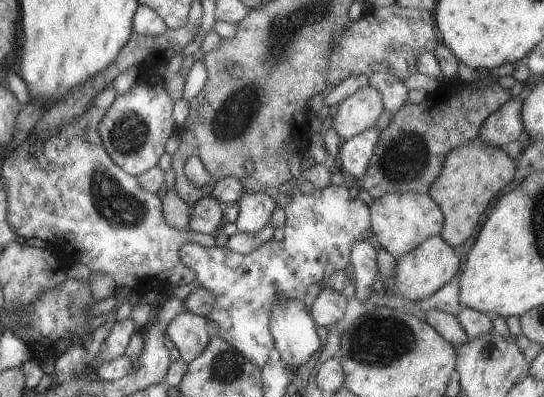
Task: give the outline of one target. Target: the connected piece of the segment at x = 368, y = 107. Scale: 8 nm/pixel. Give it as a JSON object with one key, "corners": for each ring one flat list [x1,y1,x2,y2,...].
{"corners":[[370,84,361,87,339,102,332,127,340,136,341,141,344,141,374,127,382,112,384,112,384,104,381,95]]}

